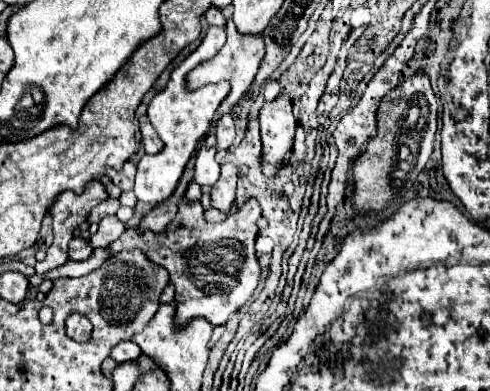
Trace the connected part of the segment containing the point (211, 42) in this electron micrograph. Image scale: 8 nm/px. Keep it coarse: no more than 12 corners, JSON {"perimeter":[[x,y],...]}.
{"perimeter":[[225,28],[155,94],[147,118],[163,150],[137,164],[139,200],[167,200],[229,94],[229,84],[185,88],[185,74],[213,58]]}

